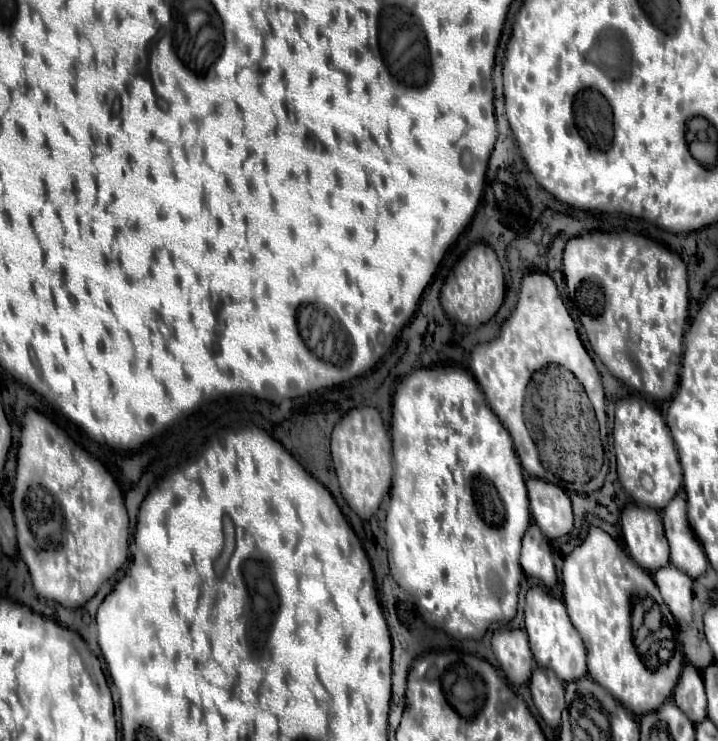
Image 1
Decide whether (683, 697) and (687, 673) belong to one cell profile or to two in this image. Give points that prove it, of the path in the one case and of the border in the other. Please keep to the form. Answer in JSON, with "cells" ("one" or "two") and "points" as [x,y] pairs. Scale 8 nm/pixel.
{"cells":"one","points":[[688,686]]}

